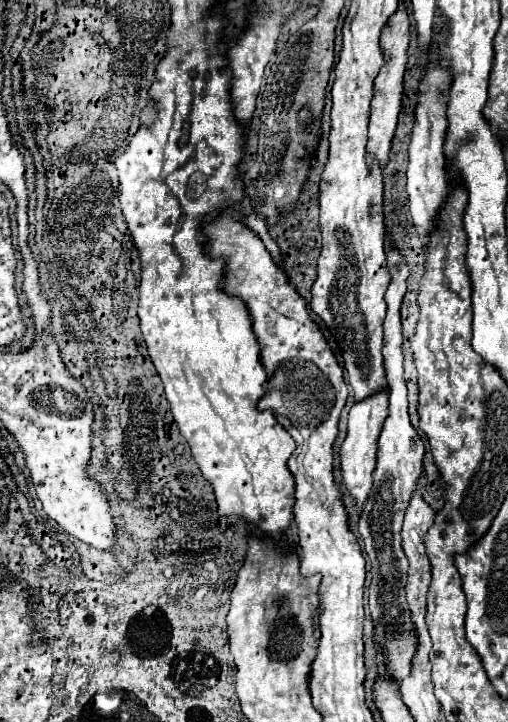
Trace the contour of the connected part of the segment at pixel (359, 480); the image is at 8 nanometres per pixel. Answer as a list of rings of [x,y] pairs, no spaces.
[[[378,391],[376,395],[368,395],[366,399],[352,405],[348,413],[348,435],[340,449],[342,459],[342,479],[348,489],[348,493],[356,499],[358,509],[364,507],[364,501],[372,489],[372,471],[376,463],[376,451],[378,451],[378,437],[384,427],[388,415],[388,395],[386,391]]]

